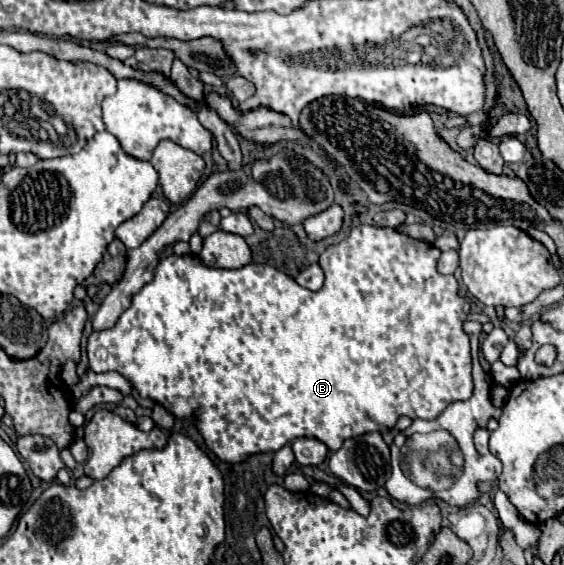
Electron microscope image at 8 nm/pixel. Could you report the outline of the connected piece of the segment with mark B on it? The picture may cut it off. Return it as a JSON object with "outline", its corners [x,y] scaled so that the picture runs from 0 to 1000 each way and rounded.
{"outline":[[[635,398],[621,416],[599,434],[585,434],[567,451],[567,469],[578,483],[574,508],[567,515],[550,515],[532,508],[507,483],[461,465],[443,465],[426,476],[376,476],[358,469],[351,451],[298,451],[280,462],[273,473],[273,490],[259,501],[234,529],[234,540],[209,561],[206,575],[184,586],[163,586],[156,596],[156,639],[163,657],[191,660],[206,657],[227,671],[252,703],[262,703],[284,713],[309,738],[340,738],[355,770],[362,773],[365,791],[397,819],[436,816],[440,805],[493,798],[528,773],[560,773],[578,784],[582,795],[596,798],[603,788],[645,766],[684,766],[691,763],[709,735],[773,742],[798,713],[826,710],[837,703],[837,639],[833,639],[833,607],[830,593],[819,586],[819,572],[833,554],[826,529],[812,522],[812,497],[805,487],[784,487],[773,476],[780,441],[770,434],[730,423],[716,412],[706,412],[691,402]]]}

